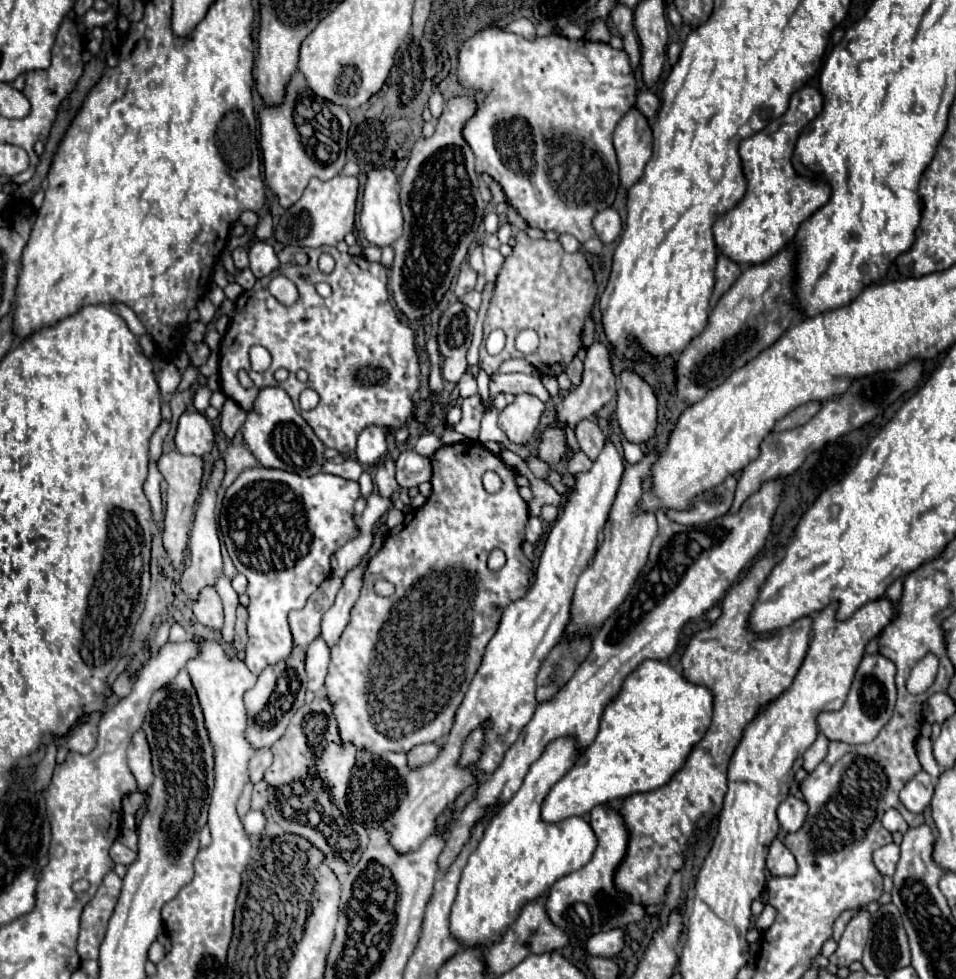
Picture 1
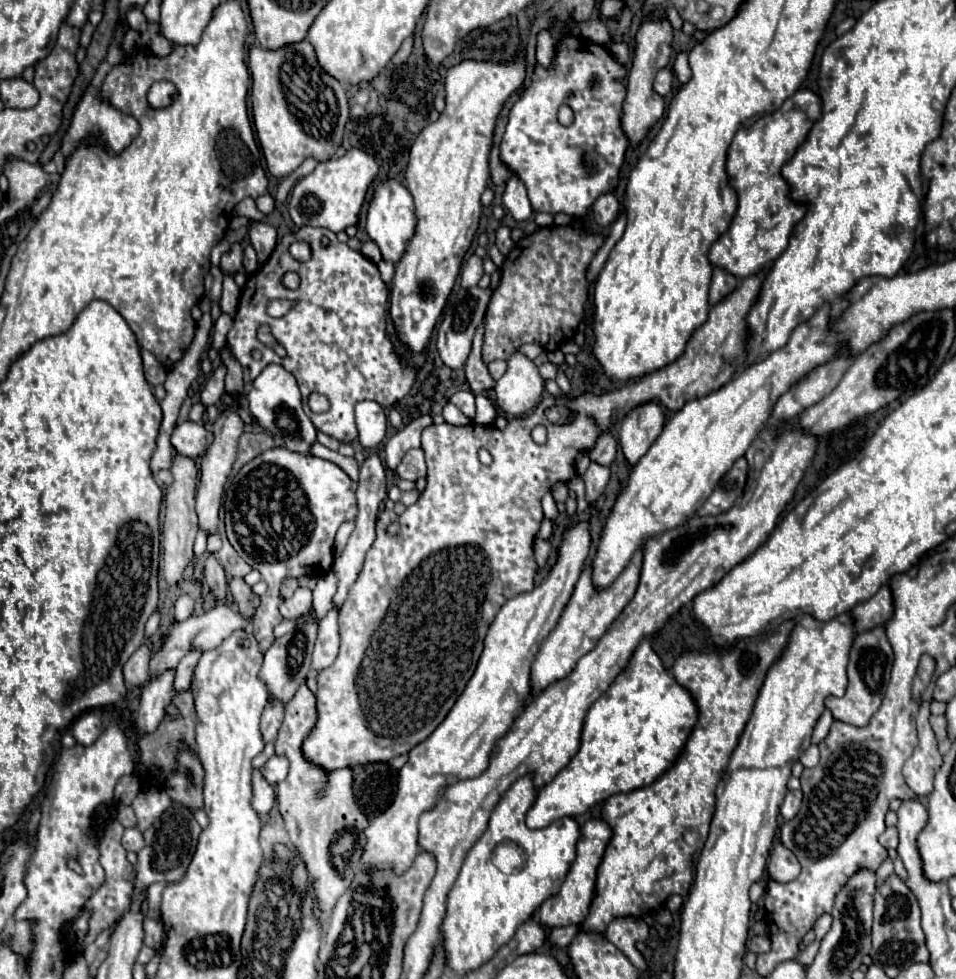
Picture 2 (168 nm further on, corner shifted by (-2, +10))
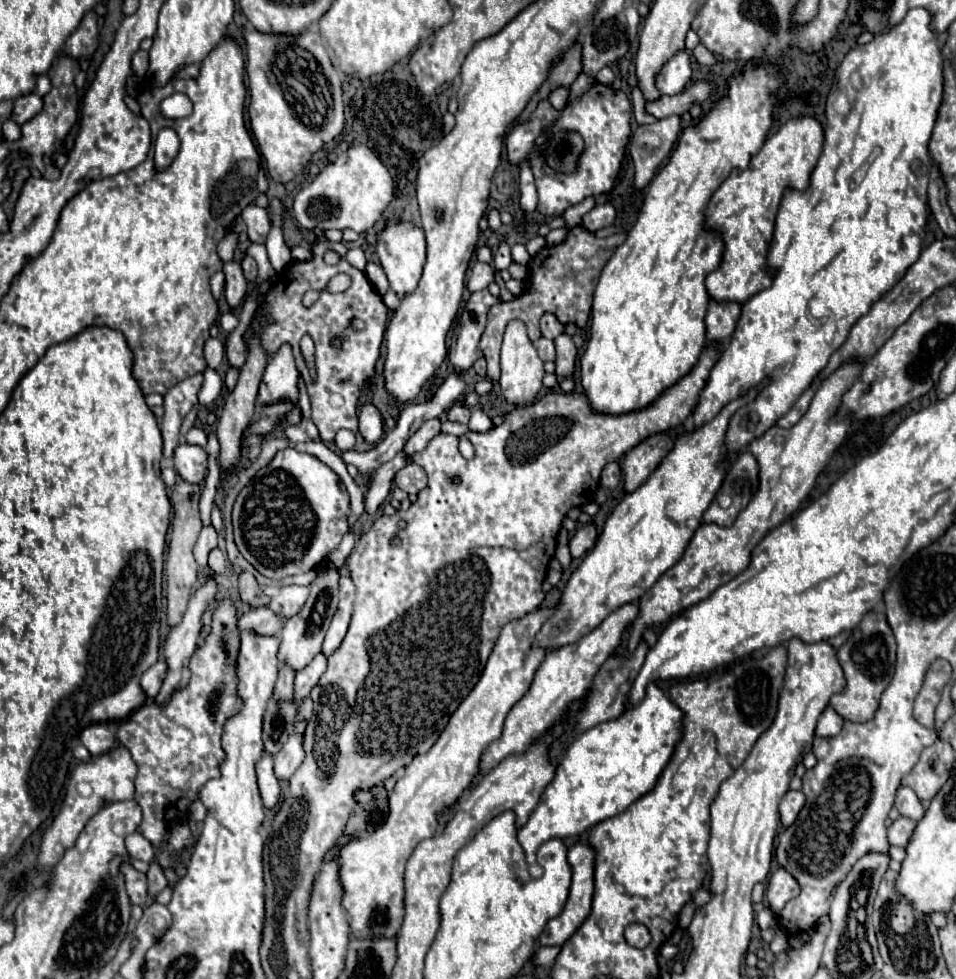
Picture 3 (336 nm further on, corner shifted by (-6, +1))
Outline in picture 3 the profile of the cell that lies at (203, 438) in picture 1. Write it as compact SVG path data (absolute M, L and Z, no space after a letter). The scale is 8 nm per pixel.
M181 443L175 449L177 475L187 483L203 483L207 473L207 451L197 445Z

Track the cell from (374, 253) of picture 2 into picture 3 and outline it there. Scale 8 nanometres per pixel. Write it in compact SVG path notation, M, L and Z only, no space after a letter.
M367 263L365 275L367 275L367 279L371 281L371 285L375 287L375 291L383 297L383 295L387 293L387 289L389 289L389 281L387 281L383 269L381 269L379 265L375 265L375 263Z

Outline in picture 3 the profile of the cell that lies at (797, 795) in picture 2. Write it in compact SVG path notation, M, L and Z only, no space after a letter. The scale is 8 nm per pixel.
M787 791L787 795L779 803L779 817L783 827L789 827L797 819L797 813L801 811L803 803L805 803L805 795L801 791Z

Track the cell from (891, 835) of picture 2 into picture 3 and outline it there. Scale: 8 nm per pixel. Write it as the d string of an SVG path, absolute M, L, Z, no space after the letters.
M901 815L901 817L895 819L893 825L889 827L889 843L891 843L891 845L905 847L905 845L909 843L913 831L915 831L915 821Z

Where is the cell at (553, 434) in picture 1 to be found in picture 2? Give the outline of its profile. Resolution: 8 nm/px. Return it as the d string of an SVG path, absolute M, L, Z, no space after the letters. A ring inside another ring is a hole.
M761 270L749 278L743 278L739 286L727 298L723 298L723 302L711 308L707 322L693 332L685 352L675 362L653 374L647 374L639 382L621 386L601 396L545 396L533 414L511 418L505 430L499 430L491 424L433 424L423 430L421 448L429 468L427 488L401 516L391 510L379 514L377 538L365 556L357 582L349 590L349 598L339 610L339 656L329 668L317 674L315 696L319 718L313 732L303 742L303 754L309 762L319 764L325 770L367 762L387 762L415 748L445 720L475 672L483 650L485 632L495 614L509 598L533 588L533 576L537 570L533 558L533 538L543 518L541 496L551 492L555 482L571 480L575 476L575 454L581 450L591 450L599 432L607 430L631 408L657 400L669 410L681 410L685 402L719 390L735 374L739 374L747 364L747 314L759 298L765 276L767 270ZM537 424L547 428L547 442L543 446L537 446L531 438L531 430ZM479 448L489 450L493 456L491 466L483 466L479 462ZM393 522L399 524L397 534L387 532L387 526Z

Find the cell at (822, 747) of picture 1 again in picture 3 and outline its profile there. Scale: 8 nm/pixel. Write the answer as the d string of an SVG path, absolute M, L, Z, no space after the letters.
M827 705L825 711L819 717L815 735L819 735L819 737L831 737L831 735L837 735L841 731L841 727L843 727L843 717L837 715L831 705Z

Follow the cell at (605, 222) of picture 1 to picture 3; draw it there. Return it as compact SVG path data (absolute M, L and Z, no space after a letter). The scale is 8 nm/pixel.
M603 203L603 205L595 205L585 217L583 217L583 227L591 233L603 229L603 227L609 227L611 223L615 221L615 209L613 205L609 203Z

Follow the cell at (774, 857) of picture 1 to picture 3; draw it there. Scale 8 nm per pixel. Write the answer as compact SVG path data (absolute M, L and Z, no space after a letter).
M779 867L769 883L767 883L767 901L769 901L769 909L779 915L779 911L783 911L785 903L789 899L793 899L795 895L799 895L799 883L783 869Z

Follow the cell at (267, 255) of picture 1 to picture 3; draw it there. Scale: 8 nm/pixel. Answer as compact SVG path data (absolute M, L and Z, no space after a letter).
M247 205L241 213L245 225L247 225L247 235L255 243L265 243L269 229L271 229L271 219L269 211L259 207L259 205Z

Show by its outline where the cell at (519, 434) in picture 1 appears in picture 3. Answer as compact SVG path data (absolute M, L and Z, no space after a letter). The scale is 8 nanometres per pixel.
M513 319L511 323L507 323L505 335L503 335L503 347L501 347L501 379L499 379L501 393L513 405L533 403L543 387L543 383L541 383L543 375L545 375L543 361L539 359L531 339L527 337L525 323L519 319Z

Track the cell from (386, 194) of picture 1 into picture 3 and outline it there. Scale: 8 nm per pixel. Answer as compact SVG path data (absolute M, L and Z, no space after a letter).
M399 221L397 225L389 225L379 233L379 245L377 245L377 255L381 259L381 267L389 279L391 289L397 293L399 299L403 299L403 295L409 295L423 273L423 265L425 265L425 233L419 225L411 223L411 221Z

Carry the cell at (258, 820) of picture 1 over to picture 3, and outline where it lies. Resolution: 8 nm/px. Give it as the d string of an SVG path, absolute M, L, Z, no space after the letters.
M265 753L259 759L259 763L255 765L255 771L257 771L257 783L259 783L263 805L273 809L277 805L277 799L279 799L279 781L277 781L275 771L273 771L273 755Z

